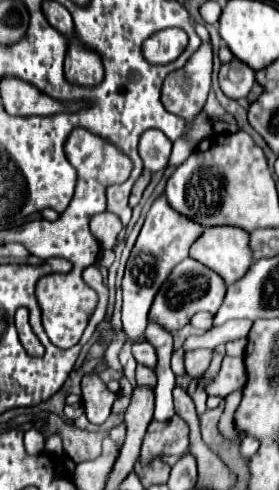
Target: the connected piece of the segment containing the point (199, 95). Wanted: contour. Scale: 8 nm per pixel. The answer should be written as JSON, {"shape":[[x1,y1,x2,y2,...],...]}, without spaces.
{"shape":[[202,43,200,49,188,59,188,63,172,71,162,85,162,105,182,117,186,127,190,127,196,115,202,111,212,75,212,45]]}

